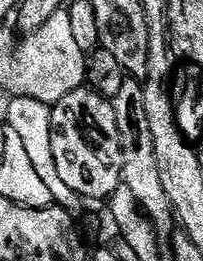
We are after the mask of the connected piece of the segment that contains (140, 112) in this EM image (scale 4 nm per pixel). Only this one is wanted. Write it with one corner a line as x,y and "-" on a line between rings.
128,77
121,84
119,94
113,97
117,129
120,131
122,151
123,184
129,187
138,205
149,217
151,225
159,236
171,236
176,229
176,218
171,200
160,178
159,163
156,160
155,140
149,126
145,86
137,79

